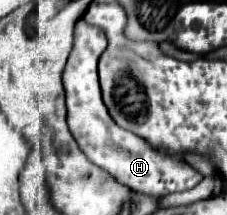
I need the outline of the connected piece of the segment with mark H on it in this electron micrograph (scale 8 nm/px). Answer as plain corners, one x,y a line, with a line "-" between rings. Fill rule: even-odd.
80,20
76,24
74,48
70,52
70,58
64,70
68,126
78,146
96,166
102,166
132,190
142,190
144,194
156,194
156,196
192,190
204,178
198,170
184,166
184,162
172,162
170,158
164,158
160,152
152,150
144,140
138,140
136,134
120,128
110,118
100,96
98,70
96,70
98,58
104,50
106,50
106,38
100,32
100,28
88,26
84,20

